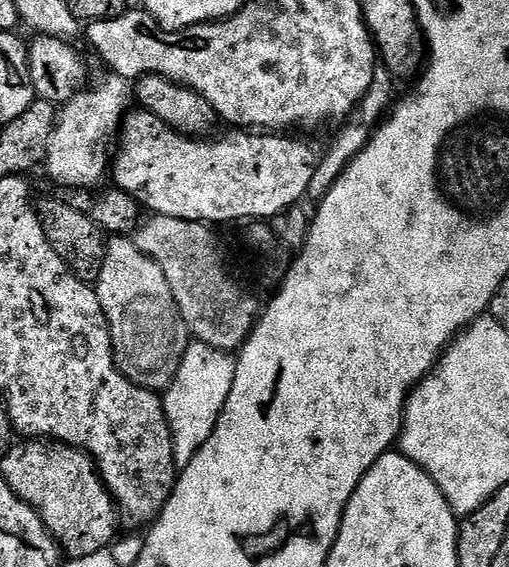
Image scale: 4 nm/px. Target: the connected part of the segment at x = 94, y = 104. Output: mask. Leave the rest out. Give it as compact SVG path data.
M109 73L107 77L97 86L89 85L59 107L56 127L48 145L46 167L48 166L49 176L60 186L96 186L104 177L106 179L109 177L110 167L114 162L114 147L120 137L120 127L126 117L126 111L129 109L130 86L118 74Z

